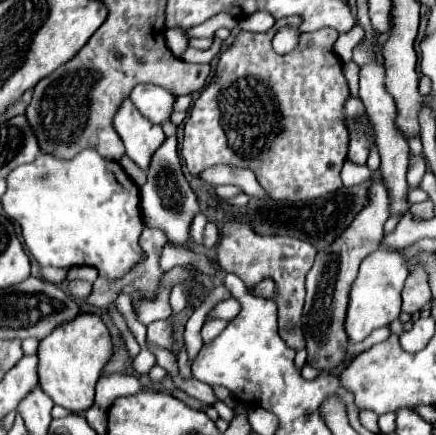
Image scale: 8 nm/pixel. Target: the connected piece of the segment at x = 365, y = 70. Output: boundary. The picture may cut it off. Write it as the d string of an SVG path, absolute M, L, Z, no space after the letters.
M372 60L368 64L364 64L360 68L360 100L366 106L366 114L370 118L370 126L374 130L374 138L376 138L376 146L382 158L380 164L380 174L382 174L382 182L386 186L388 192L388 200L390 200L390 214L398 214L404 216L410 210L410 202L408 202L408 182L406 182L406 168L408 168L408 144L396 124L396 104L394 98L386 92L386 68L380 60Z

